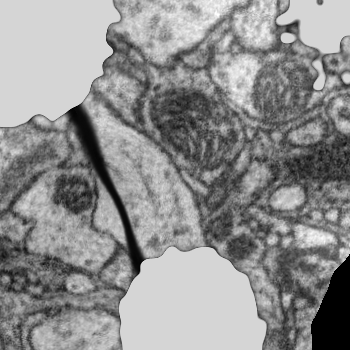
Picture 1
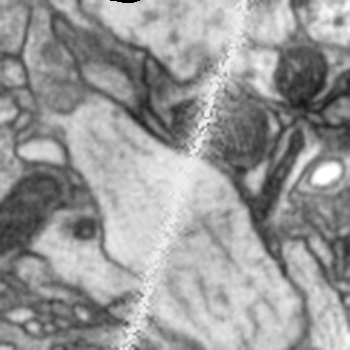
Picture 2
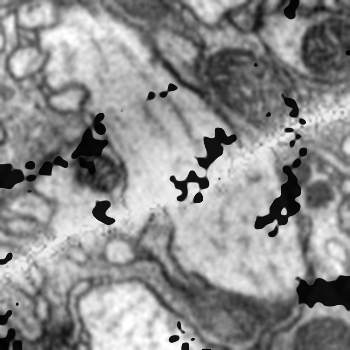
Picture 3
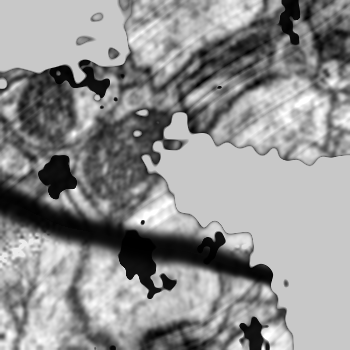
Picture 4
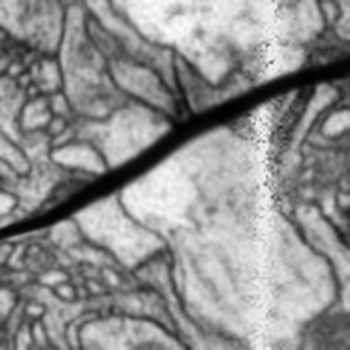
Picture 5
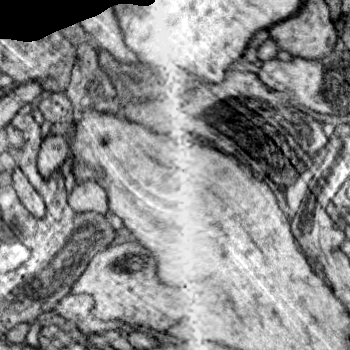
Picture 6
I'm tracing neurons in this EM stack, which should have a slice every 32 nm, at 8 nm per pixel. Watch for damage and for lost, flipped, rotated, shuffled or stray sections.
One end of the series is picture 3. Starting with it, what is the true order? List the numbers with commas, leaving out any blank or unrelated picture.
3, 1, 4, 6, 2, 5

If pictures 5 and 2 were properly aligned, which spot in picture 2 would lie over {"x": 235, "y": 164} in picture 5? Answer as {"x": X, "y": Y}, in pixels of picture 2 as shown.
{"x": 211, "y": 193}

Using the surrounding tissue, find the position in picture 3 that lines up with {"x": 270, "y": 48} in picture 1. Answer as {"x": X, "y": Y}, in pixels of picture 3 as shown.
{"x": 316, "y": 9}

